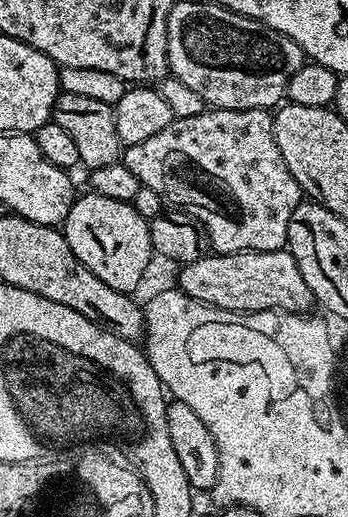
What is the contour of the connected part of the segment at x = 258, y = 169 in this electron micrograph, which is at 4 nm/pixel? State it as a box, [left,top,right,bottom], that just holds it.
[121,107,305,253]

